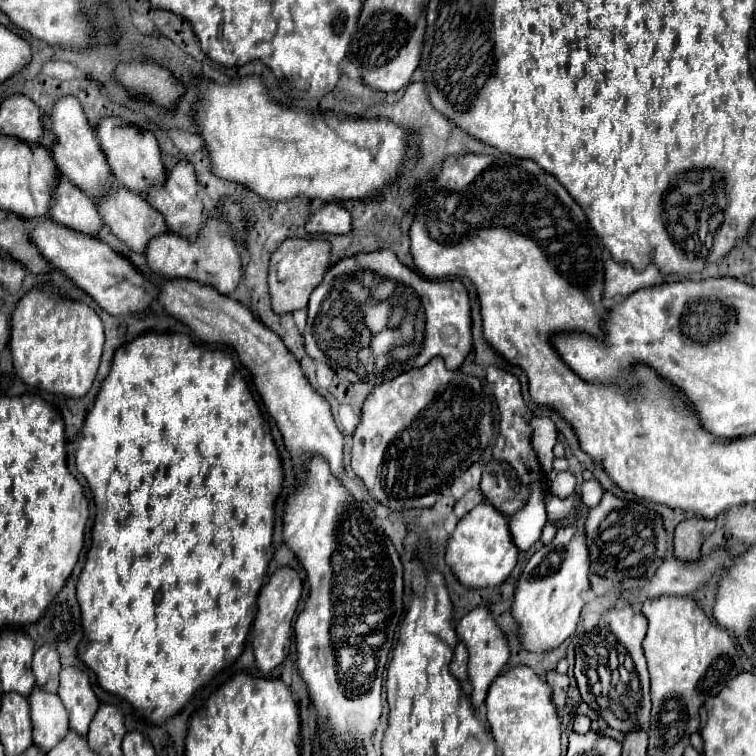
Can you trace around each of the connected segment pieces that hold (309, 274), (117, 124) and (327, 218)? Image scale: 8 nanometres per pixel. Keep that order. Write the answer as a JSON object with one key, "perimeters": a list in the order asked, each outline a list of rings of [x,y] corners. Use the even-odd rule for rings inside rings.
{"perimeters":[[[[290,238],[284,240],[270,258],[268,270],[268,286],[272,298],[272,310],[276,314],[288,314],[300,308],[306,308],[310,292],[322,282],[324,272],[330,268],[330,242],[312,238],[312,240],[298,240]]],[[[102,118],[102,122],[96,128],[96,136],[112,172],[116,174],[118,184],[144,196],[146,190],[162,186],[162,182],[166,182],[166,168],[162,164],[160,148],[152,132],[140,132],[134,126],[128,126],[122,118]]],[[[324,202],[314,210],[306,222],[308,234],[348,234],[352,230],[352,216],[336,202]]]]}

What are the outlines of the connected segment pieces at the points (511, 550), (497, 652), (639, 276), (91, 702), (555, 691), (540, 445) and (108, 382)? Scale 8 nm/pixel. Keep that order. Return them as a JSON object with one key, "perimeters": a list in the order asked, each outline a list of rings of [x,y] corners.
{"perimeters":[[[[488,502],[470,510],[456,526],[446,544],[446,564],[452,568],[456,580],[466,588],[500,586],[516,566],[518,550],[508,530],[508,518],[498,514]]],[[[480,606],[474,608],[472,612],[468,612],[456,626],[456,634],[458,638],[464,642],[466,650],[468,650],[468,678],[472,682],[472,694],[470,694],[470,702],[474,706],[474,710],[480,708],[480,704],[484,704],[486,694],[490,684],[494,682],[494,678],[502,672],[502,668],[506,666],[508,658],[510,658],[510,650],[508,650],[508,642],[502,634],[502,630],[494,624],[492,614],[488,612],[488,608]]],[[[608,260],[604,264],[604,298],[614,298],[614,296],[630,296],[640,288],[662,284],[668,278],[654,268],[652,264],[644,272],[632,270],[630,264],[618,264],[614,260]]],[[[64,668],[60,672],[58,696],[70,714],[70,728],[76,734],[86,736],[88,726],[98,710],[98,698],[92,692],[88,674],[78,668]]],[[[552,670],[552,672],[548,672],[546,682],[548,682],[550,690],[552,690],[552,700],[554,700],[556,712],[562,714],[564,704],[566,704],[566,692],[568,692],[568,676],[566,674],[558,674],[556,670]]],[[[534,418],[534,438],[532,438],[532,446],[534,450],[538,450],[538,458],[542,462],[542,468],[546,468],[546,472],[552,470],[552,460],[554,460],[554,444],[558,440],[558,430],[556,424],[550,418]]],[[[142,334],[130,344],[118,348],[114,354],[112,370],[106,376],[104,386],[78,436],[76,468],[86,478],[96,506],[92,548],[78,578],[78,604],[84,628],[78,656],[98,676],[100,688],[132,704],[132,708],[148,722],[162,726],[168,718],[176,716],[192,700],[192,696],[222,668],[230,666],[244,648],[244,640],[256,616],[256,598],[266,576],[266,566],[274,554],[274,502],[282,490],[284,480],[280,454],[270,428],[246,386],[246,380],[234,368],[229,353],[198,346],[184,334]]]]}

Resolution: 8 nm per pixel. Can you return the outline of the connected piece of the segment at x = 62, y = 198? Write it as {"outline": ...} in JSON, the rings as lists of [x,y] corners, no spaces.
{"outline":[[[64,176],[56,184],[56,202],[52,204],[50,216],[54,222],[88,236],[98,236],[104,226],[94,200]]]}

